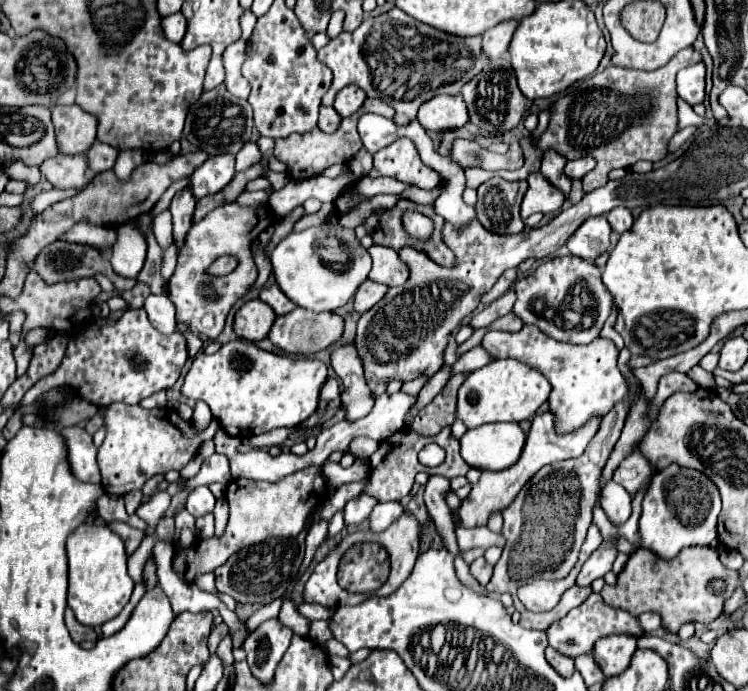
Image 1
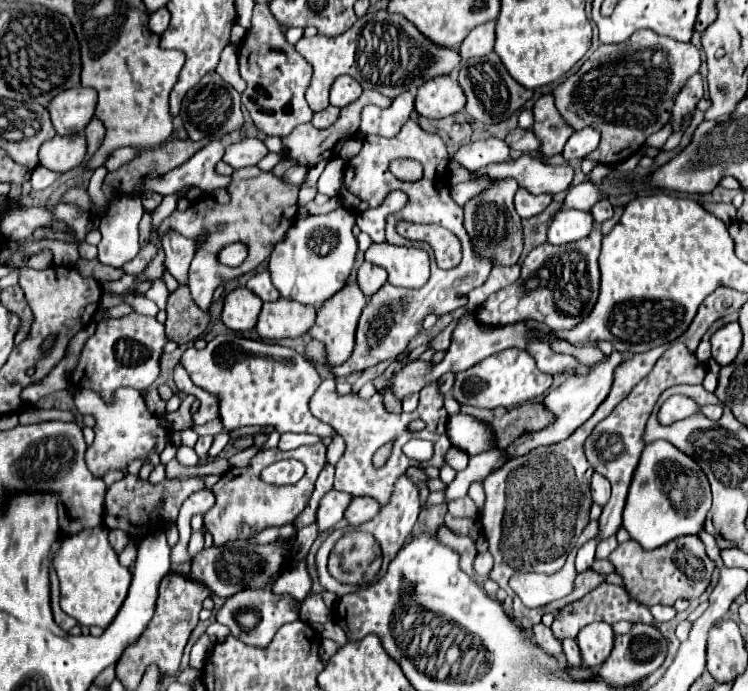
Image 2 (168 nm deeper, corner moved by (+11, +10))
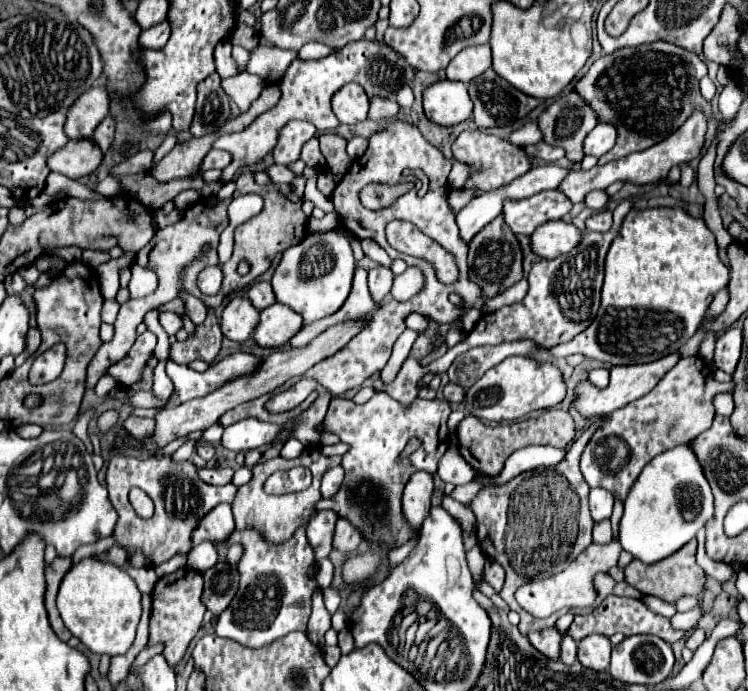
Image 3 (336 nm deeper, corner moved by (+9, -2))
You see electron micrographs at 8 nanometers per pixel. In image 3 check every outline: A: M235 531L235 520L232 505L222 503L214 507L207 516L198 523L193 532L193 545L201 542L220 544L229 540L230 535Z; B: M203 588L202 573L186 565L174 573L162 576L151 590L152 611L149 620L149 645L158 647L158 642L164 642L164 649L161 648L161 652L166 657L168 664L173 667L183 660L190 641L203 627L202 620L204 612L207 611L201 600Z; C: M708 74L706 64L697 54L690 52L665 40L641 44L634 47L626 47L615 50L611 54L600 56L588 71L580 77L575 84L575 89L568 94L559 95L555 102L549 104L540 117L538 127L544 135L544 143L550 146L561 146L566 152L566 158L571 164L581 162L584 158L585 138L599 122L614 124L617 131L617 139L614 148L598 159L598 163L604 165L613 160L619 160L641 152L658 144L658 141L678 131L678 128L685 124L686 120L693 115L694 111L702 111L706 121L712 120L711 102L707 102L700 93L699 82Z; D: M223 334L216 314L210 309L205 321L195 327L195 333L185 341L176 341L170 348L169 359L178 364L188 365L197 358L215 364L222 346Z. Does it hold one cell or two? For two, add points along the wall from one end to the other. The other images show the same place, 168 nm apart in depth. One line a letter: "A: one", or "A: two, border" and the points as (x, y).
A: one
B: one
C: two, border (575, 88), (597, 114), (599, 121)
D: one

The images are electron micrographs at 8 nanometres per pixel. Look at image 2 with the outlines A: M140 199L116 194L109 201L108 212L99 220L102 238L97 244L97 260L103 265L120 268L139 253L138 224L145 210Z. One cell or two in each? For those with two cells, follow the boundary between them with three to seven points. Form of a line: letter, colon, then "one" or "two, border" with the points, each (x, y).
A: one

